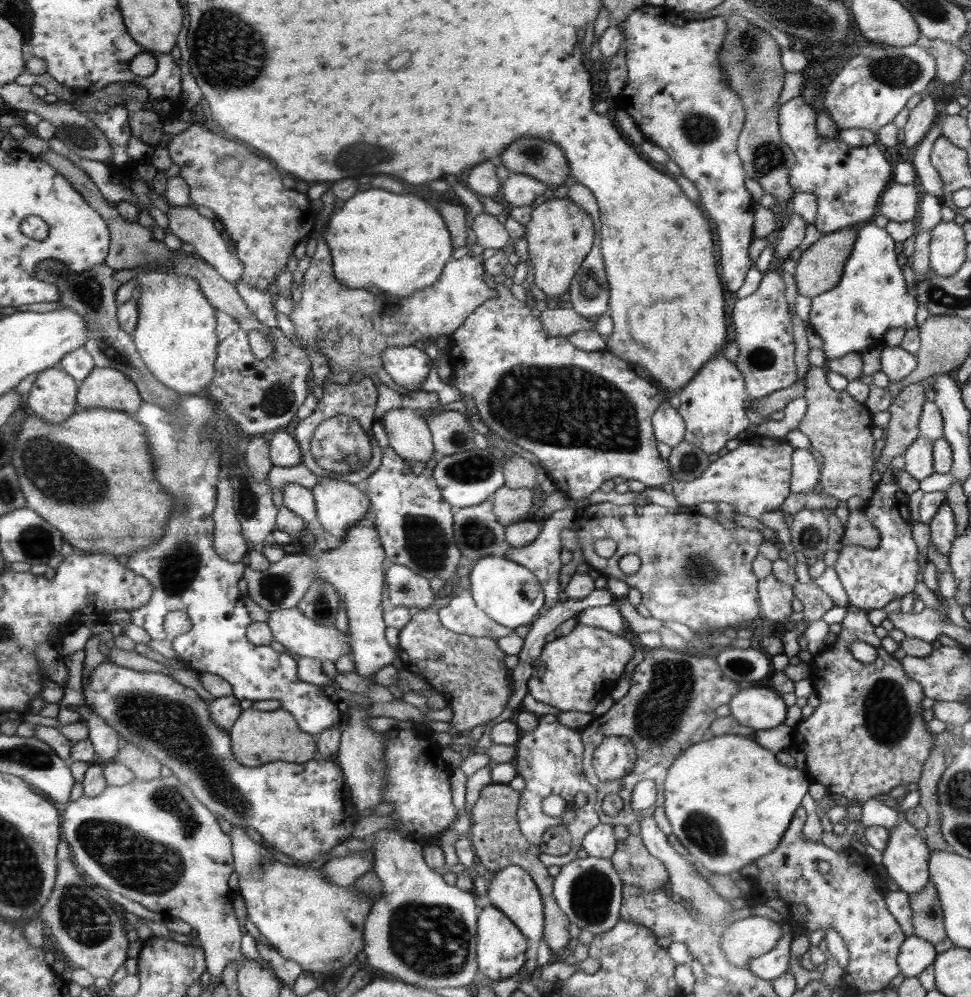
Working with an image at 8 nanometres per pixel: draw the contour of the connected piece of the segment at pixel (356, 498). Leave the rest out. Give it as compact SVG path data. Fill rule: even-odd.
M320 477L320 482L311 491L317 519L322 528L338 540L346 538L346 532L371 513L371 502L366 493L350 482Z

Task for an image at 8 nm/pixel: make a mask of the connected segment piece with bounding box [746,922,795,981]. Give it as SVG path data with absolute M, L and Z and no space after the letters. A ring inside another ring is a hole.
M786 922L786 932L785 935L778 940L778 944L770 950L770 952L766 952L764 956L756 956L754 960L750 960L748 962L748 969L754 973L754 975L763 978L764 980L773 981L778 978L778 976L784 976L786 974L786 970L788 970L788 962L790 960L790 944L794 938L795 934L792 933L792 929L787 927Z

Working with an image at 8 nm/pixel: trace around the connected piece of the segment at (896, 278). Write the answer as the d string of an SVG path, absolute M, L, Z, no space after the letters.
M874 222L857 231L853 252L838 285L812 299L810 328L824 342L826 360L842 358L850 352L882 347L883 337L892 328L918 329L917 298L908 292L903 270L898 265L896 241Z

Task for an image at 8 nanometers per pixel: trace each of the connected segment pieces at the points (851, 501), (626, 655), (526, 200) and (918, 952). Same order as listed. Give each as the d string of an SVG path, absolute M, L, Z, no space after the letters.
M852 496L846 501L849 510L849 519L843 532L839 546L862 545L865 548L877 548L880 536L876 528L870 526L866 520L866 501L860 496Z
M580 624L565 636L547 643L538 657L544 662L542 676L530 677L528 693L544 704L561 711L589 712L606 696L611 696L624 668L634 657L634 647L629 638L618 636L604 628Z
M510 173L506 182L501 185L499 199L509 209L518 208L518 206L530 206L547 188L544 182L540 182L528 174Z
M916 935L908 936L900 946L897 963L900 972L906 977L918 976L935 961L934 945Z

